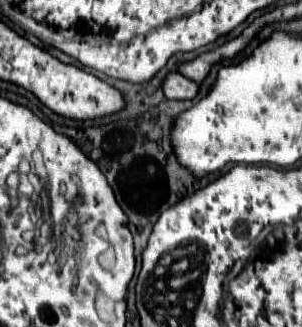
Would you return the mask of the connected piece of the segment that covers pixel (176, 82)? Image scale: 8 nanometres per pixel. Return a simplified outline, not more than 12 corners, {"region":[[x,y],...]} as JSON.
{"region":[[170,73],[164,81],[168,99],[194,99],[200,83],[180,73]]}

